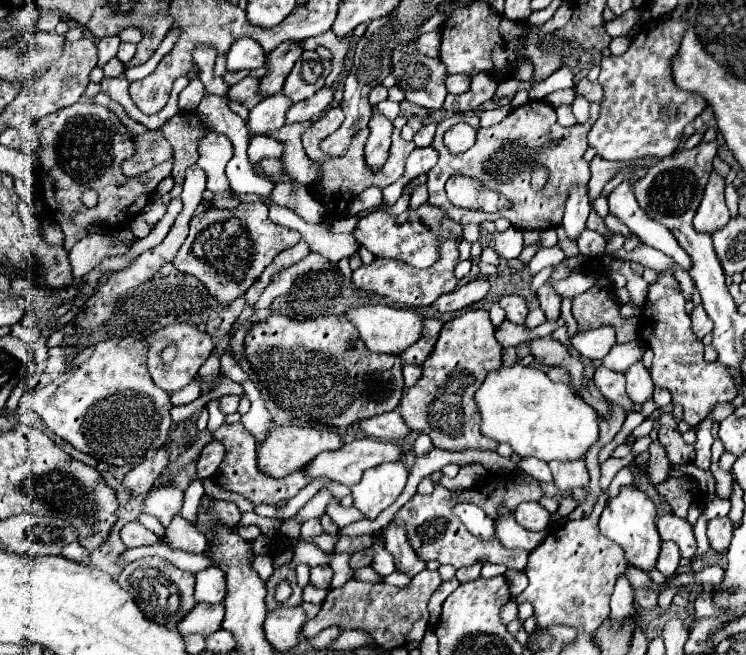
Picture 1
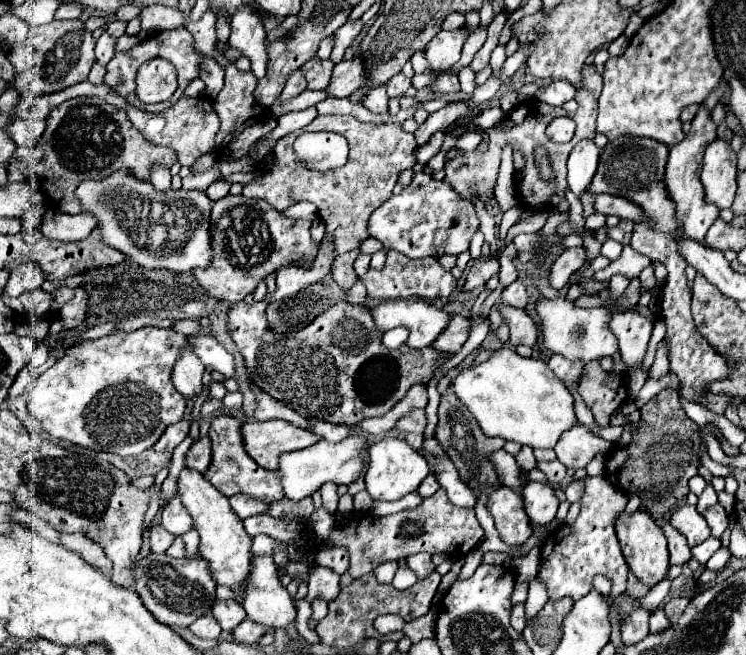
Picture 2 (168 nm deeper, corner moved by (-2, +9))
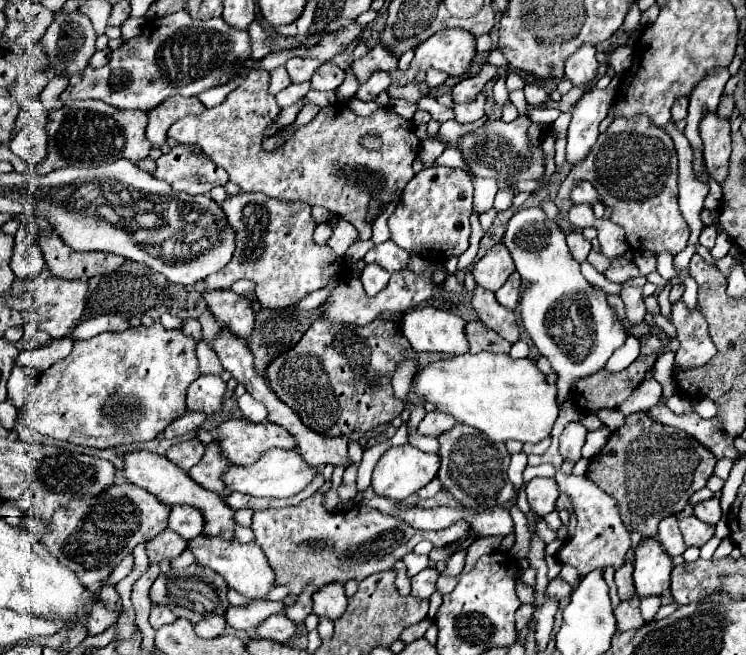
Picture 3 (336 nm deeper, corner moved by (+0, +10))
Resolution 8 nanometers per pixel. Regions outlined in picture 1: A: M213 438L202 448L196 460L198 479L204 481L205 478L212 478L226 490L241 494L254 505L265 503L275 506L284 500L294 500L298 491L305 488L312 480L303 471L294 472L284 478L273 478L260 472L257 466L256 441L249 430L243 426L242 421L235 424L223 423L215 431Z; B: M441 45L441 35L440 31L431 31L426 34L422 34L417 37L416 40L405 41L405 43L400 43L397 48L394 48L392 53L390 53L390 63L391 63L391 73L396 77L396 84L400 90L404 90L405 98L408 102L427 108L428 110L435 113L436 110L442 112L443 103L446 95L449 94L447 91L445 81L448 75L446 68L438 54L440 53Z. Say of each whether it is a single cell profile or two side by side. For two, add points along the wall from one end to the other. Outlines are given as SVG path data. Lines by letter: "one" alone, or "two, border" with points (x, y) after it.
A: two, border (214, 439), (217, 439), (223, 445), (225, 453), (223, 460), (212, 477)
B: two, border (416, 40), (416, 44), (421, 52), (425, 55), (437, 57)

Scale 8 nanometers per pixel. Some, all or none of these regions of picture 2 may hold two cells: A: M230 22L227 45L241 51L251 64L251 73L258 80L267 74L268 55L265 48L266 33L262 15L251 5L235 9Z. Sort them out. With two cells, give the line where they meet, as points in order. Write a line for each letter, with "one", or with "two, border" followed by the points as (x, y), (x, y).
A: one

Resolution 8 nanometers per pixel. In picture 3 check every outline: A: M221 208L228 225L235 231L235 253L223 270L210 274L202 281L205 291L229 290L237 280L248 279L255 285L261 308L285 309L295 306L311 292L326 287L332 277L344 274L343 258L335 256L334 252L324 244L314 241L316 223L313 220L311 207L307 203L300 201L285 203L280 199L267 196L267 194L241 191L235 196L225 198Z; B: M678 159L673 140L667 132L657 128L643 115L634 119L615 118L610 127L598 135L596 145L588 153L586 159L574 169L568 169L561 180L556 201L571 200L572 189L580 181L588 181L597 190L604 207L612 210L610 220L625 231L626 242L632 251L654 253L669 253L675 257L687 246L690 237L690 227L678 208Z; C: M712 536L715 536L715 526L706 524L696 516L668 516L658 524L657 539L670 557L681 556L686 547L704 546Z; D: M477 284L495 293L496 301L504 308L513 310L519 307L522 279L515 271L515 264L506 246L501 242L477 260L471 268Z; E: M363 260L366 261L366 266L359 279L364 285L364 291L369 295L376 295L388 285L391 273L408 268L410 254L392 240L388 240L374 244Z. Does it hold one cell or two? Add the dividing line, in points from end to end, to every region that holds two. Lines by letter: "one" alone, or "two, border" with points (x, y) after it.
A: one
B: one
C: two, border (678, 518), (677, 524), (683, 542), (687, 546)
D: two, border (515, 271), (504, 282), (495, 293)
E: two, border (366, 264), (375, 261), (390, 273)

